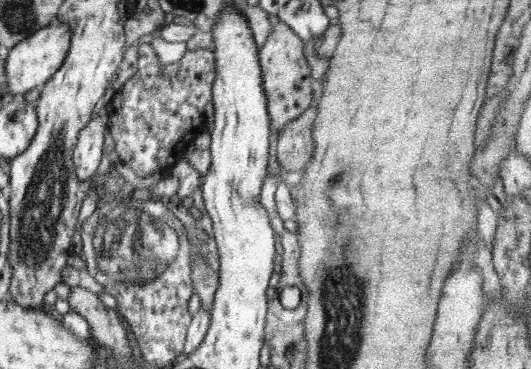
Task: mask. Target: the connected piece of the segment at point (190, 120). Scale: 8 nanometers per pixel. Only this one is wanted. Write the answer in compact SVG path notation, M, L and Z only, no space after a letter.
M142 43L138 47L138 70L117 91L108 107L108 129L115 142L115 151L120 162L127 164L139 177L149 177L156 172L165 172L185 157L186 150L194 143L206 123L205 105L211 103L213 83L215 81L215 54L209 49L203 51L187 50L179 61L177 75L168 76L163 73L163 65L155 55L150 43Z

